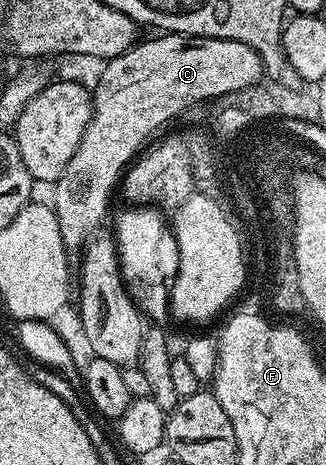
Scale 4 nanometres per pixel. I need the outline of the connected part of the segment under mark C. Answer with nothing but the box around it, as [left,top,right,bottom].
[49,32,265,252]

